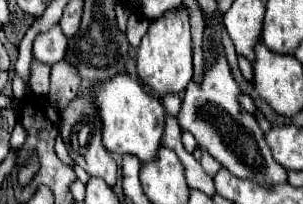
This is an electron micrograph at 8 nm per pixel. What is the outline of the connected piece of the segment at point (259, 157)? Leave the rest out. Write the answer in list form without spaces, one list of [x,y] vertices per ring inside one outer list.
[[[205,17],[205,25],[211,33],[211,37],[217,43],[217,59],[215,63],[203,65],[201,81],[191,81],[185,89],[185,97],[179,109],[179,125],[183,131],[189,131],[199,147],[205,147],[209,155],[213,155],[223,167],[227,167],[235,177],[239,179],[251,179],[257,181],[261,187],[275,187],[279,183],[287,181],[287,171],[275,163],[271,157],[271,149],[265,143],[263,131],[255,119],[253,113],[245,111],[239,103],[241,89],[233,77],[233,71],[227,63],[225,49],[221,43],[221,23],[217,23],[213,17]]]

